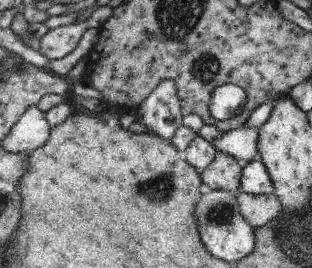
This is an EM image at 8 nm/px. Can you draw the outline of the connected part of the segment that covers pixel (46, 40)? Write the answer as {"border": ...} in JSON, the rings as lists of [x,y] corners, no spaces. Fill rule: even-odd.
{"border":[[[85,22],[55,27],[48,30],[39,40],[38,49],[49,61],[65,58],[79,46],[81,38],[85,36],[85,30],[87,30]]]}

